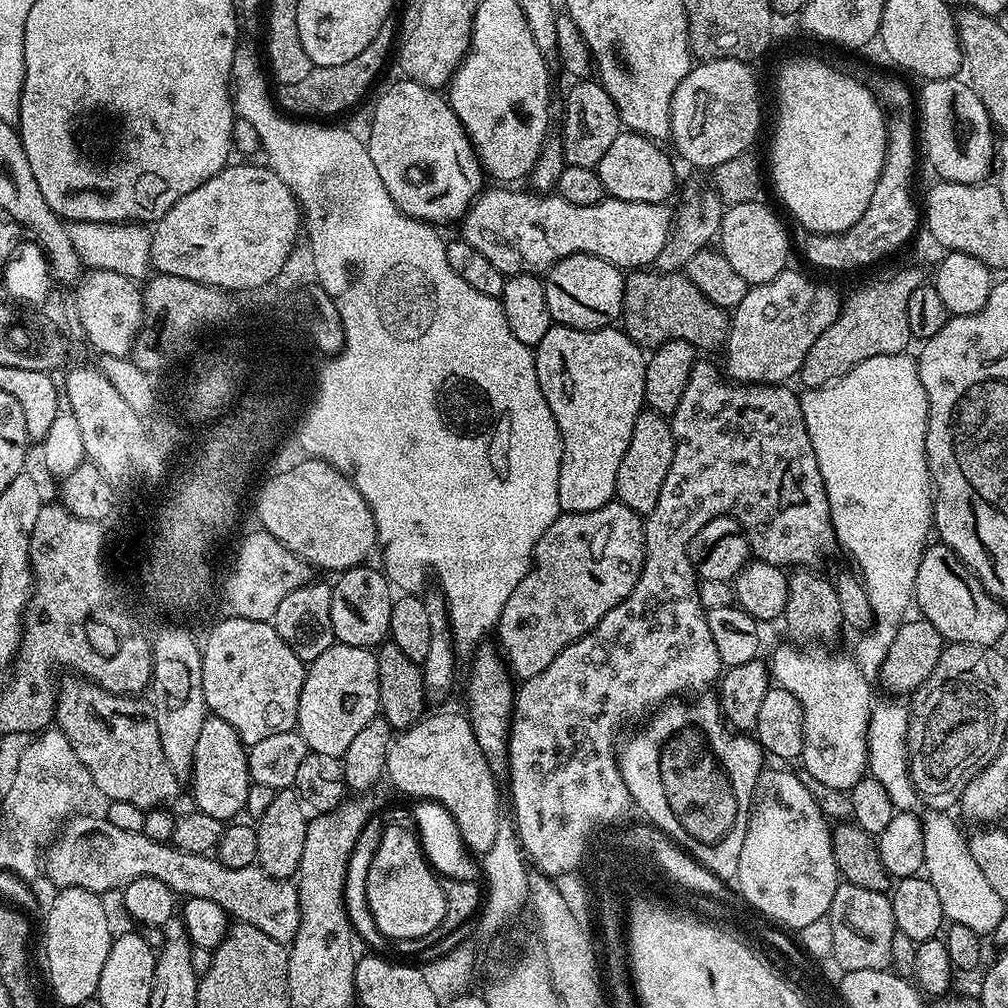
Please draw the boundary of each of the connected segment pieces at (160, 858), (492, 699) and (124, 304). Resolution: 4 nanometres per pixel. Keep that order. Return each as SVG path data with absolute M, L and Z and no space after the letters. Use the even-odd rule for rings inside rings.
M77 814L71 817L63 825L62 831L55 837L54 843L43 857L43 871L46 876L48 872L49 882L56 884L57 889L81 888L97 894L105 894L104 892L112 892L115 888L116 891L123 890L127 884L138 878L158 878L158 882L166 882L166 886L170 886L170 890L175 892L177 897L210 898L210 902L218 902L218 906L222 906L222 910L226 910L233 921L254 926L262 930L262 934L270 934L270 938L274 938L279 944L291 945L300 925L300 903L295 883L288 880L275 880L255 863L246 864L243 868L231 868L211 855L203 856L187 852L168 842L154 842L146 838L143 832L121 830L103 815L88 815Z
M481 643L476 651L471 653L472 665L468 668L464 700L468 703L466 715L474 730L478 750L482 750L493 776L500 778L508 771L508 729L512 726L514 680L499 647L495 643L488 643Z
M98 268L89 271L75 285L74 297L83 339L88 339L101 357L127 357L140 332L140 323L146 320L141 285L129 276Z

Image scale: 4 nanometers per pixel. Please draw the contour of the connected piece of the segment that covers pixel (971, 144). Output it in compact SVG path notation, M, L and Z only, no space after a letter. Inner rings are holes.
M960 78L930 80L923 86L924 93L918 96L922 152L928 155L933 170L940 175L937 177L949 184L979 184L987 181L994 168L998 136L986 106L979 100L979 94L970 83L962 82Z

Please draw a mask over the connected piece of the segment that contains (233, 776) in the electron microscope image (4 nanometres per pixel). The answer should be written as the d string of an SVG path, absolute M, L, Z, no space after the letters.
M209 715L202 722L198 744L194 747L193 772L190 783L192 796L196 799L195 807L201 812L210 814L210 818L218 818L232 822L245 811L248 778L248 754L246 746L238 738L238 734L222 718Z

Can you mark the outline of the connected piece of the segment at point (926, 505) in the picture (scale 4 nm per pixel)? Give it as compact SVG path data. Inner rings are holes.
M908 354L898 356L879 356L878 358L866 358L861 364L856 364L854 370L850 370L845 376L838 380L833 380L831 384L821 388L809 388L800 396L802 414L806 422L806 430L810 434L810 442L814 446L816 455L816 465L822 474L822 482L826 490L826 498L830 502L830 518L832 528L836 531L837 545L845 548L850 555L856 559L858 567L864 571L862 573L863 586L869 596L870 606L872 607L875 619L872 621L870 631L861 635L860 645L854 651L854 659L859 664L862 674L870 682L875 681L880 675L880 667L890 650L894 638L898 634L900 625L904 623L906 616L904 611L914 604L914 577L918 574L918 562L922 558L924 549L929 543L930 533L933 531L932 506L934 503L934 493L932 490L932 477L928 474L928 459L926 458L926 426L928 425L928 399L926 390L920 381L920 375L916 369L916 360L908 357Z

